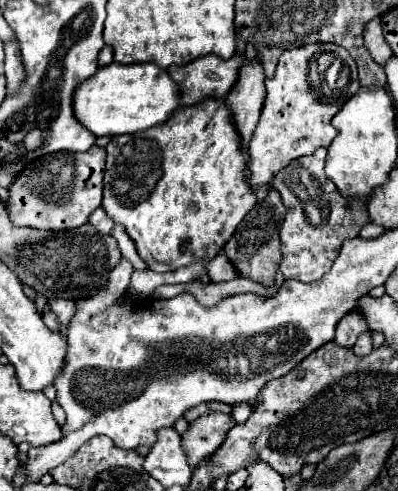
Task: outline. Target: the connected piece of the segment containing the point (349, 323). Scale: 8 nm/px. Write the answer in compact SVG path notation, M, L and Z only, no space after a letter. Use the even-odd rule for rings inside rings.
M360 313L360 317L342 317L338 327L336 327L336 343L342 347L354 347L356 339L368 333L368 323L366 317Z

